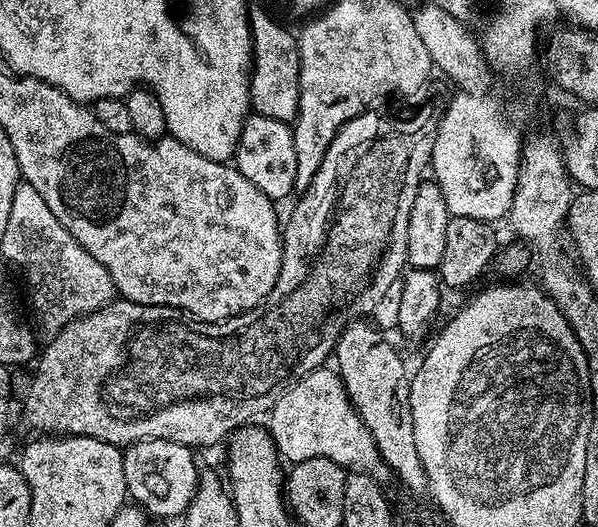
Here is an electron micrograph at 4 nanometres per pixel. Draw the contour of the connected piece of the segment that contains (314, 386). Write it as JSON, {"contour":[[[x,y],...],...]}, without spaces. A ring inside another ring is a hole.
{"contour":[[[333,367],[312,370],[300,382],[291,384],[268,413],[268,431],[283,461],[297,462],[308,456],[323,456],[341,468],[355,472],[377,473],[380,457],[372,434],[346,396],[342,378]]]}

